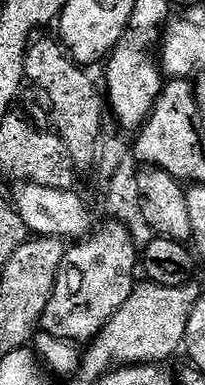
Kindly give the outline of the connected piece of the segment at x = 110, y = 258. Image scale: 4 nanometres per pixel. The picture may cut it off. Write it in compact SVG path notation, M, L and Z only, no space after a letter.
M112 219L107 223L64 252L53 295L43 312L42 332L62 341L90 342L105 323L109 323L109 319L125 307L125 299L133 295L137 284L135 269L137 273L141 261L140 250L136 248L126 225Z

